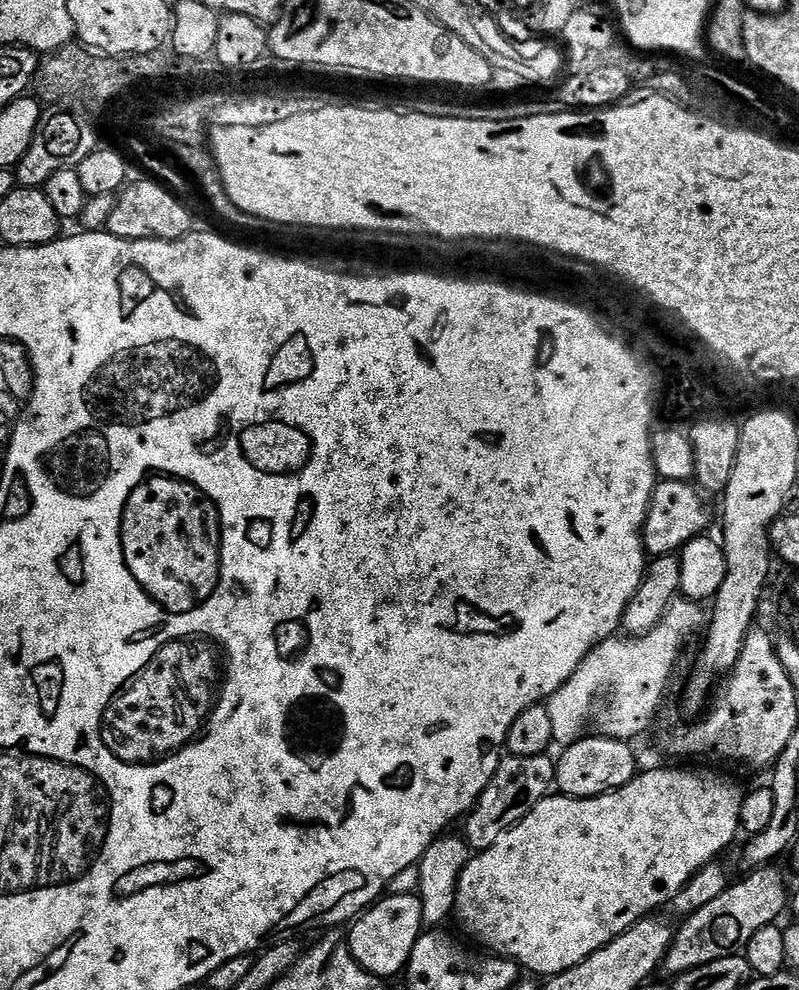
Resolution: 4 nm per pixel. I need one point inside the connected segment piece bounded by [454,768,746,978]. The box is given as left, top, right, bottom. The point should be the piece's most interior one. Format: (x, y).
(575, 874)

